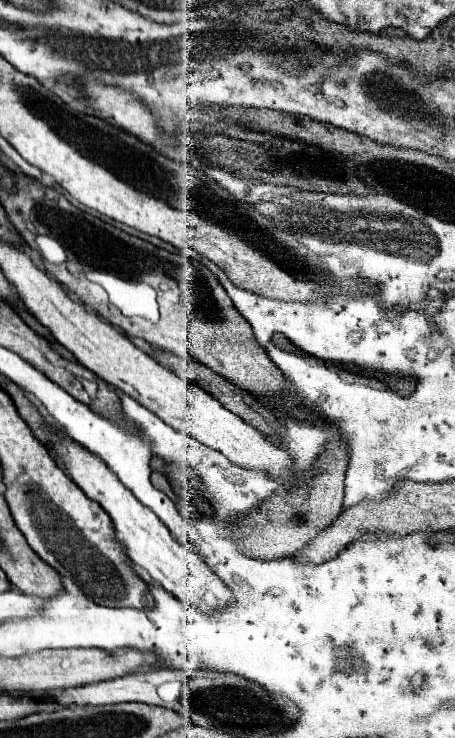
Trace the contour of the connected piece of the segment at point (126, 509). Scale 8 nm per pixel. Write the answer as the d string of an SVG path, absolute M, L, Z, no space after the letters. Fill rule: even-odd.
M52 435L54 441L54 453L64 463L68 475L74 479L74 483L88 495L92 501L100 503L100 507L110 515L116 539L124 545L128 557L134 565L144 569L152 581L162 585L168 593L176 595L182 603L188 603L204 613L214 613L220 609L226 609L234 595L228 585L224 585L214 571L208 569L208 565L202 561L200 555L192 551L190 545L182 545L174 539L174 535L168 531L168 527L140 501L132 499L132 493L122 487L118 477L94 455L90 455L86 449L78 447L74 441Z

